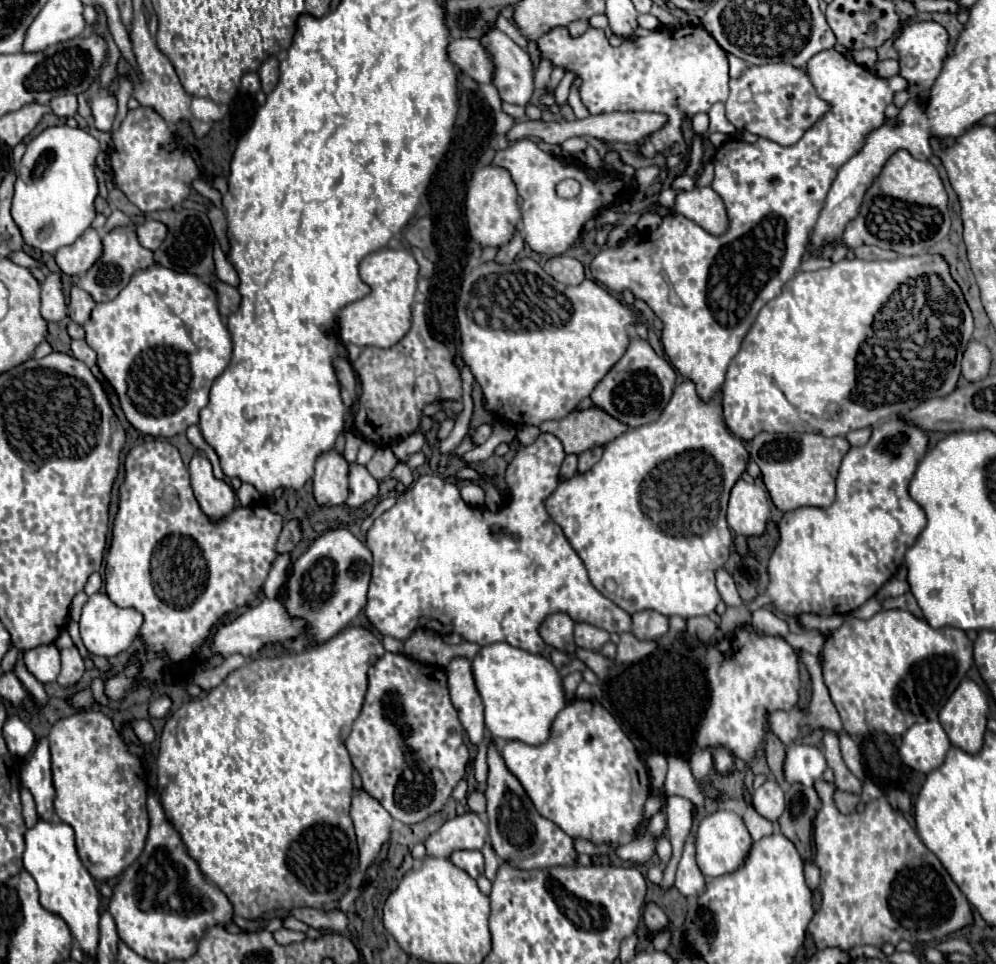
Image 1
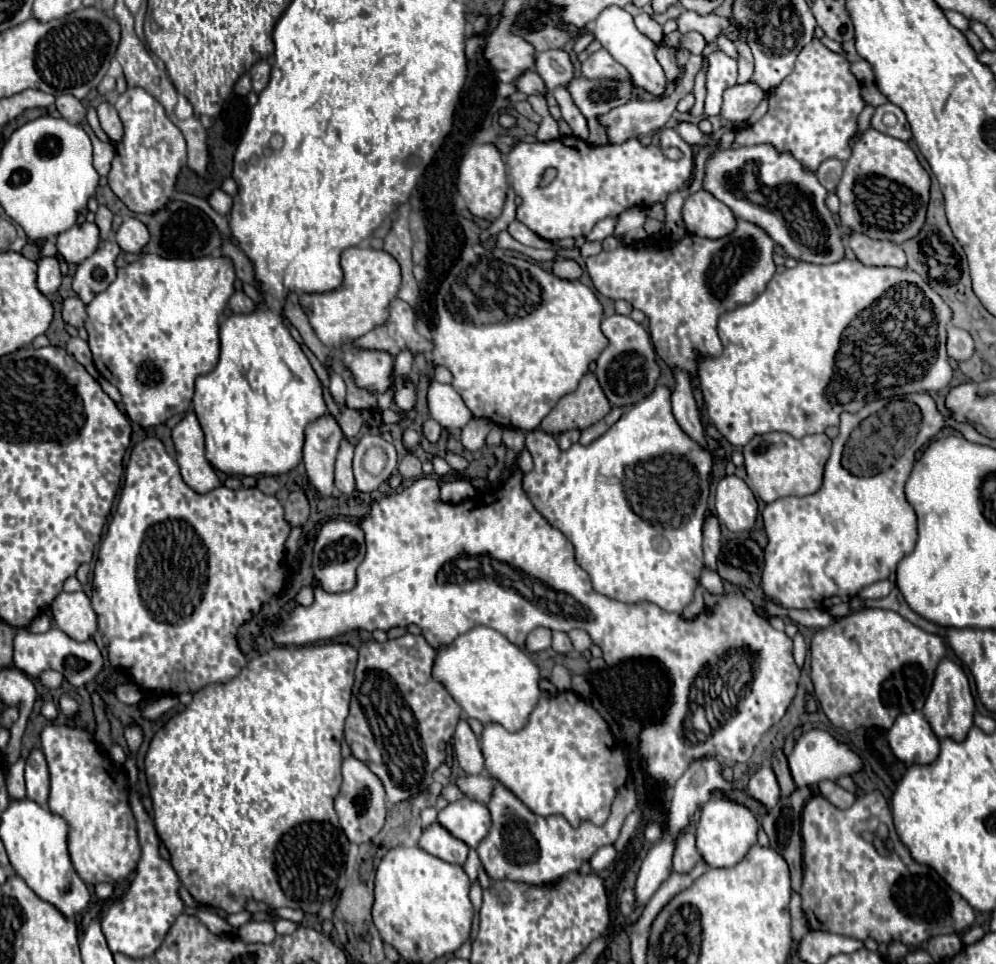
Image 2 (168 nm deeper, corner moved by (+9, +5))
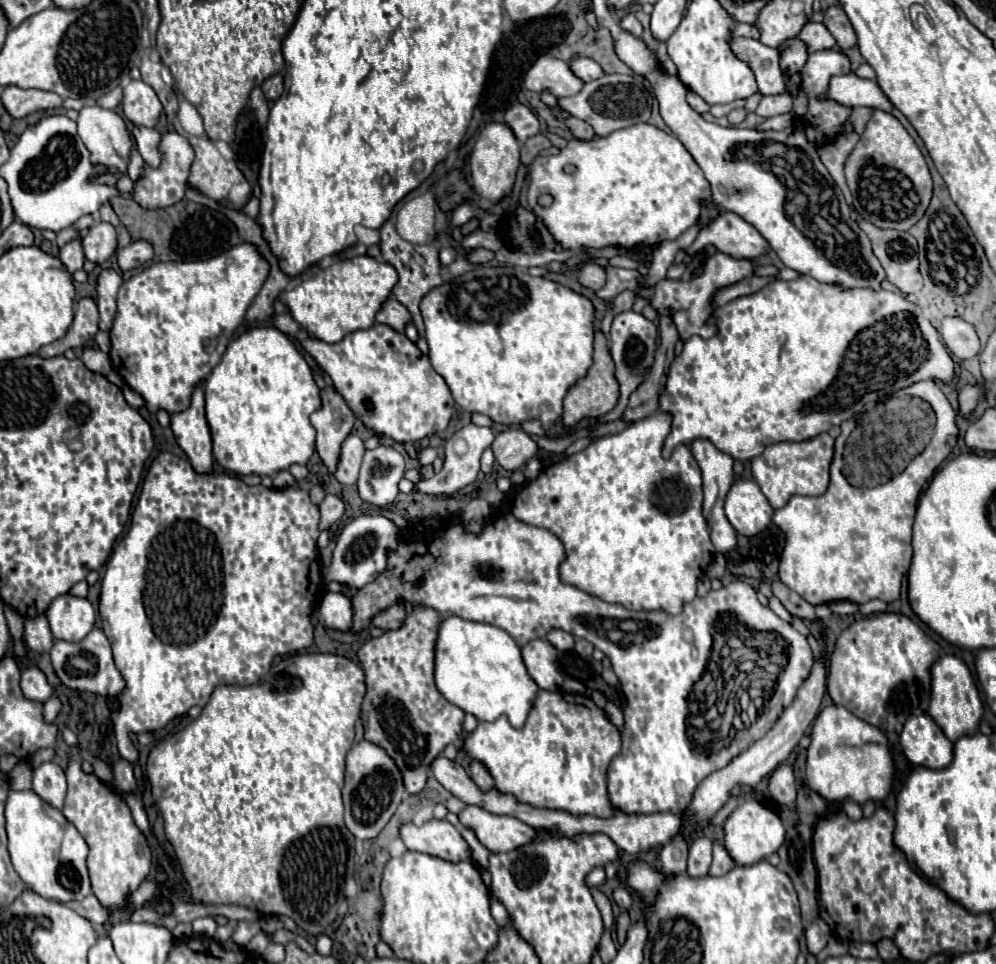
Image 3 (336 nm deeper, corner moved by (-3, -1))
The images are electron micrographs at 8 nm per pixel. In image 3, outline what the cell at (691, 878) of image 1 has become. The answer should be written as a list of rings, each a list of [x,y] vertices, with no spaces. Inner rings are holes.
[[[697,837],[691,843],[689,861],[687,861],[687,875],[689,877],[705,877],[711,867],[711,849],[713,841],[707,837]]]

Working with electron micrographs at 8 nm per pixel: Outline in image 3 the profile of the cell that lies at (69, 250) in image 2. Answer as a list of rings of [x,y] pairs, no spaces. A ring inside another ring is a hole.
[[[99,223],[93,225],[87,235],[83,237],[83,251],[85,251],[85,259],[91,263],[105,263],[117,247],[117,233],[115,227],[109,223]]]

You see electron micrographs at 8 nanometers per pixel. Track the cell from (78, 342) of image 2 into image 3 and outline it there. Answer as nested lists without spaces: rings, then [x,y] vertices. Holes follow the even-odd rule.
[[[85,347],[83,351],[83,363],[87,365],[87,369],[101,373],[101,375],[109,375],[111,373],[111,361],[109,355],[103,353],[101,349],[93,349],[93,347]]]

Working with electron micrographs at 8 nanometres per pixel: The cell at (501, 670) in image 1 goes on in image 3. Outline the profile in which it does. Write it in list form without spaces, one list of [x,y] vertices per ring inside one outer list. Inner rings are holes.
[[[449,617],[441,621],[439,625],[439,637],[437,637],[437,649],[435,649],[435,683],[441,695],[465,713],[471,713],[477,717],[477,721],[493,721],[505,715],[513,727],[521,729],[529,717],[531,707],[535,705],[535,699],[539,695],[539,685],[531,679],[527,673],[527,667],[521,659],[521,649],[511,639],[511,635],[495,625],[489,623],[475,623],[461,617]]]

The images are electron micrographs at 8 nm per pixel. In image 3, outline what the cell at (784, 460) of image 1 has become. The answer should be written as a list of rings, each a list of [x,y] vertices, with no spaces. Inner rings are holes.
[[[821,433],[817,439],[805,443],[775,443],[765,447],[765,451],[753,459],[751,469],[769,505],[773,509],[781,509],[793,495],[823,495],[829,487],[829,467],[835,451],[833,445],[835,441],[827,433]]]

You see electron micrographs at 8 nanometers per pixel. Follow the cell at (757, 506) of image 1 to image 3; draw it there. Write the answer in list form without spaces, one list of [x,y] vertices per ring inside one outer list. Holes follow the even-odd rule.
[[[739,479],[727,493],[725,515],[739,535],[753,537],[771,523],[773,507],[755,481]]]

